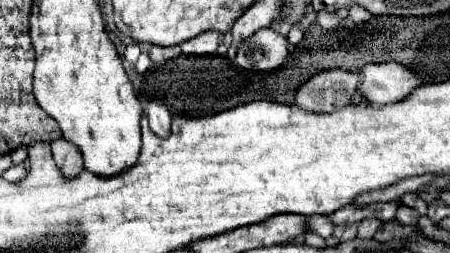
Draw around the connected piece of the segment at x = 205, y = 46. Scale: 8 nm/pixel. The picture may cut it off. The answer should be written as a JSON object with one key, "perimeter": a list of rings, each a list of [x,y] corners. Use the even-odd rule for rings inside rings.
{"perimeter":[[[205,31],[203,35],[197,35],[195,39],[181,45],[185,55],[213,55],[219,45],[219,33],[217,31]]]}

